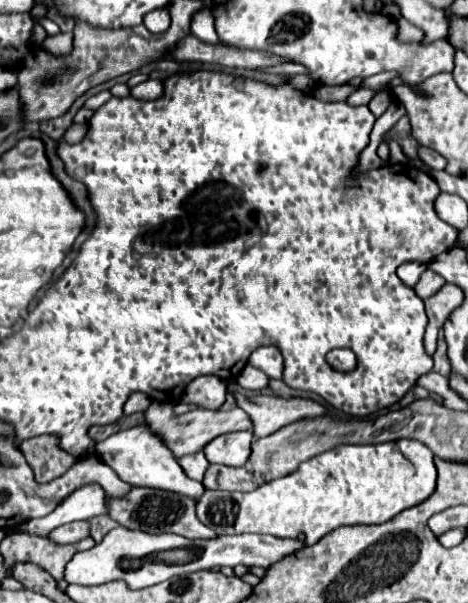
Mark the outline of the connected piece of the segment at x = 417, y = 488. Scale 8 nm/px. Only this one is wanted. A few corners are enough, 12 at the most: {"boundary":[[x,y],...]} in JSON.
{"boundary":[[419,440],[341,444],[251,492],[205,490],[217,534],[319,542],[435,490]]}

